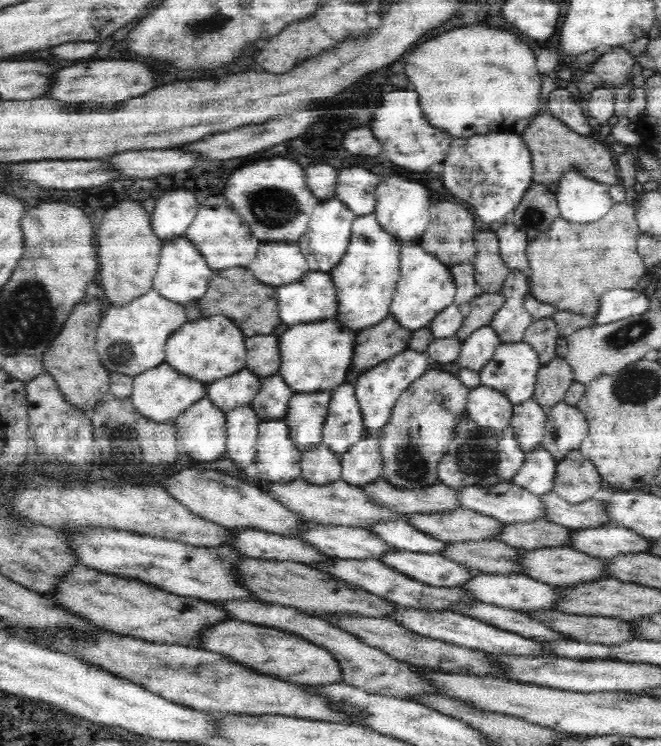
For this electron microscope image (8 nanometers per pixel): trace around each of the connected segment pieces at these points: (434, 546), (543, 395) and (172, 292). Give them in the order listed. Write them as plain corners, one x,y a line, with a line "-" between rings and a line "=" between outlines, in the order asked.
404,519
380,520
369,528
384,543
400,550
422,553
440,553
446,542
428,535
=
556,356
540,367
533,398
548,410
565,400
566,391
574,381
572,367
565,358
=
174,237
166,240
162,245
157,271
153,278
153,287
166,299
186,305
190,300
199,300
204,296
213,271
188,237

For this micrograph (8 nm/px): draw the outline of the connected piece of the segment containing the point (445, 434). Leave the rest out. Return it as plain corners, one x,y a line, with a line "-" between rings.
429,369
413,380
398,397
388,424
378,436
384,462
381,478
403,490
438,484
437,469
467,407
468,393
458,375
440,369

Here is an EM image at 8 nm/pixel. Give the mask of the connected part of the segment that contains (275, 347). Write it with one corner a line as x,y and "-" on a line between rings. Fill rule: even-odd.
273,333
258,334
246,338
247,366
260,378
279,372
281,356
279,337

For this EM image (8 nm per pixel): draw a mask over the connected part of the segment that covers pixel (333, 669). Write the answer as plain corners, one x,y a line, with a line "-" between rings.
228,619
216,624
208,624
208,627
200,632
199,646
203,650
214,652
241,666
251,668
252,671
275,676
300,686
327,685
342,681
341,666
325,648
316,646
308,639
303,639
294,633
277,628

